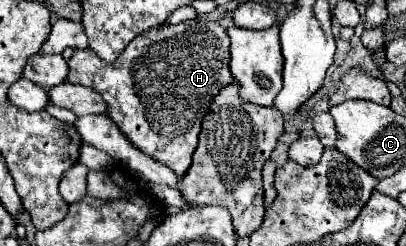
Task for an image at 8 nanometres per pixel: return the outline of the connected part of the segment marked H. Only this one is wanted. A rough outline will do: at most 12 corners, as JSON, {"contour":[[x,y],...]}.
{"contour":[[226,29],[144,31],[68,81],[98,91],[136,147],[184,175],[234,81]]}

